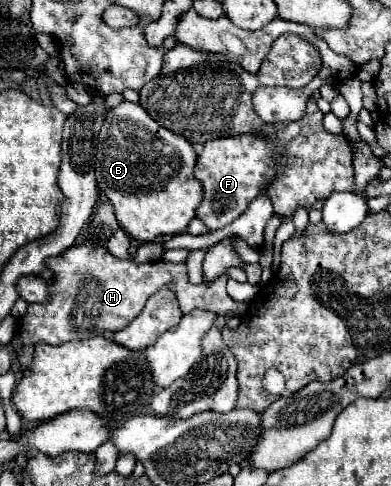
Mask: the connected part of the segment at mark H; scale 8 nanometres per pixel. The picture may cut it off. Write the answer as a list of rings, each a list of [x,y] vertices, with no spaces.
[[[85,241],[83,245],[69,247],[63,255],[47,259],[47,267],[55,273],[53,299],[47,305],[29,305],[27,313],[19,321],[19,341],[21,349],[17,351],[17,361],[21,371],[29,371],[33,361],[35,345],[45,341],[51,345],[61,345],[65,341],[81,341],[87,337],[103,335],[105,331],[121,331],[131,319],[145,307],[147,297],[157,293],[167,283],[175,283],[175,293],[183,313],[193,309],[207,309],[217,315],[235,315],[241,317],[247,311],[247,303],[233,301],[225,289],[227,275],[201,285],[191,285],[187,281],[185,265],[175,265],[169,261],[155,261],[139,265],[129,259],[117,259],[101,245]]]

